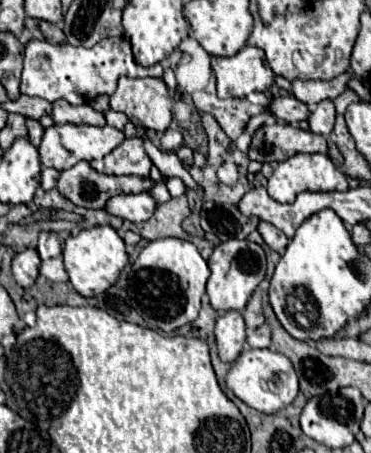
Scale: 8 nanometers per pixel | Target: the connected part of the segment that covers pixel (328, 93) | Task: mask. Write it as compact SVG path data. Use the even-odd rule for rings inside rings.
M343 73L343 75L339 75L331 81L301 81L301 79L295 79L295 81L291 81L291 93L299 101L309 105L309 109L313 109L319 101L335 99L337 95L341 95L347 89L347 79L349 79L349 73Z

